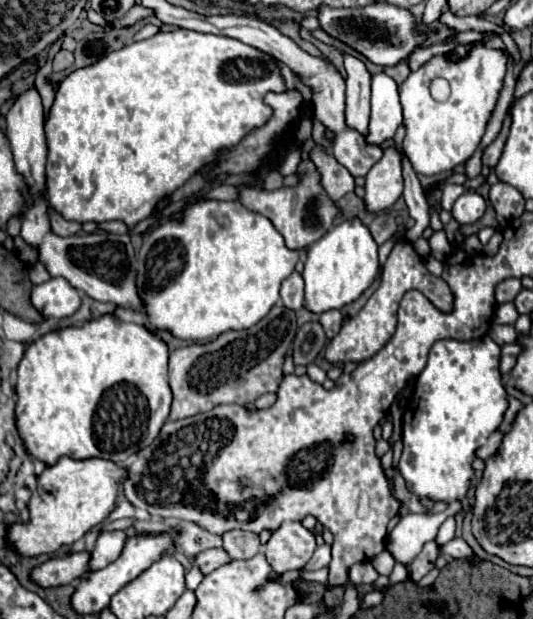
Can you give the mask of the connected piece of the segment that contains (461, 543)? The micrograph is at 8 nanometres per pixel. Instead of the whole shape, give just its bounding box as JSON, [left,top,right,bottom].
[439,539,477,563]

